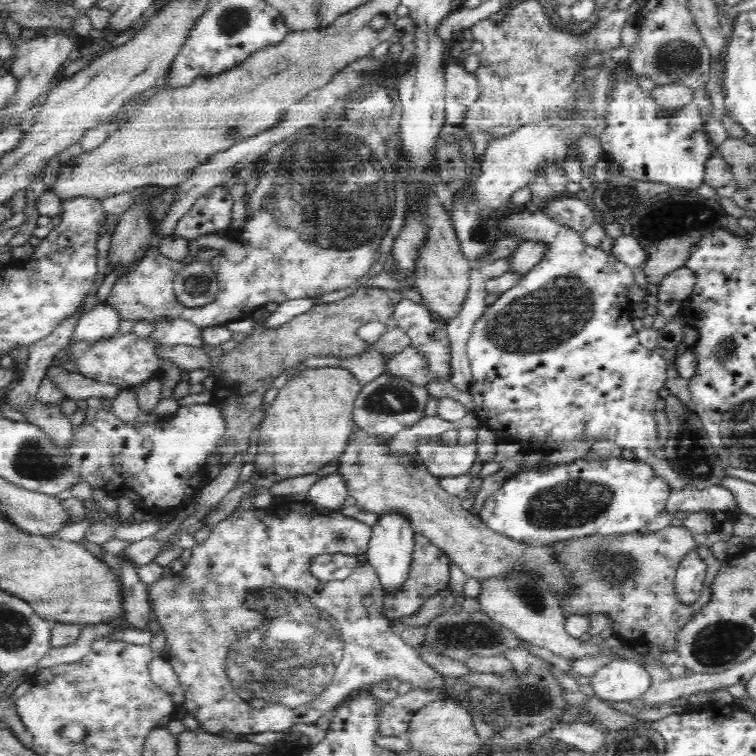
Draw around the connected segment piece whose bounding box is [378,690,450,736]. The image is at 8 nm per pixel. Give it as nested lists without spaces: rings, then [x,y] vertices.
[[[409,690],[402,695],[396,693],[391,702],[381,703],[378,713],[378,736],[406,735],[413,714],[430,702],[448,696],[450,694],[441,694],[438,690]]]

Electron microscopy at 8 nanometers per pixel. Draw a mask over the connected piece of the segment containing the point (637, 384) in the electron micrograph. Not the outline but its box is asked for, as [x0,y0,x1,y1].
[467,201,691,491]

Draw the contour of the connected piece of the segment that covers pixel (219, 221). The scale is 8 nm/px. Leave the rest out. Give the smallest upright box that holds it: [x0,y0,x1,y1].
[174,184,234,242]

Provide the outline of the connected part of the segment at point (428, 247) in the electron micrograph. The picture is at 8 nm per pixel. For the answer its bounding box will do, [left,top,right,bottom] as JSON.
[414,190,472,323]

